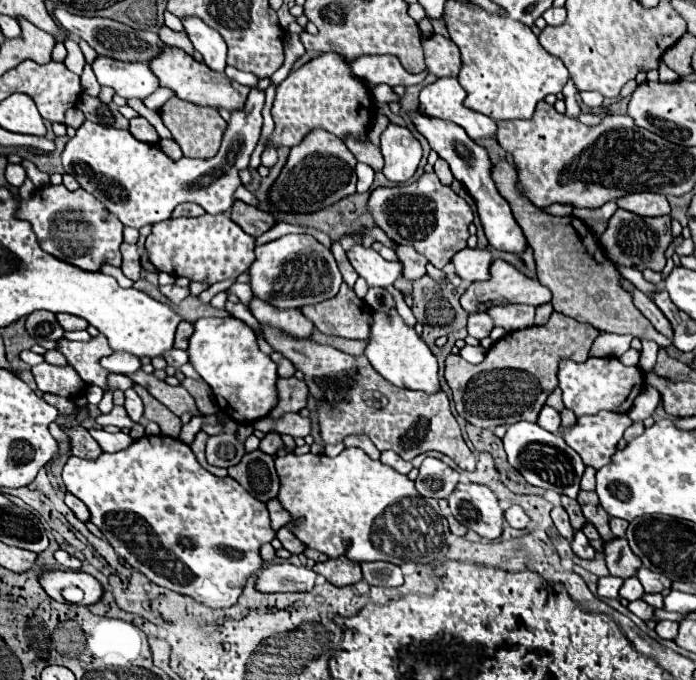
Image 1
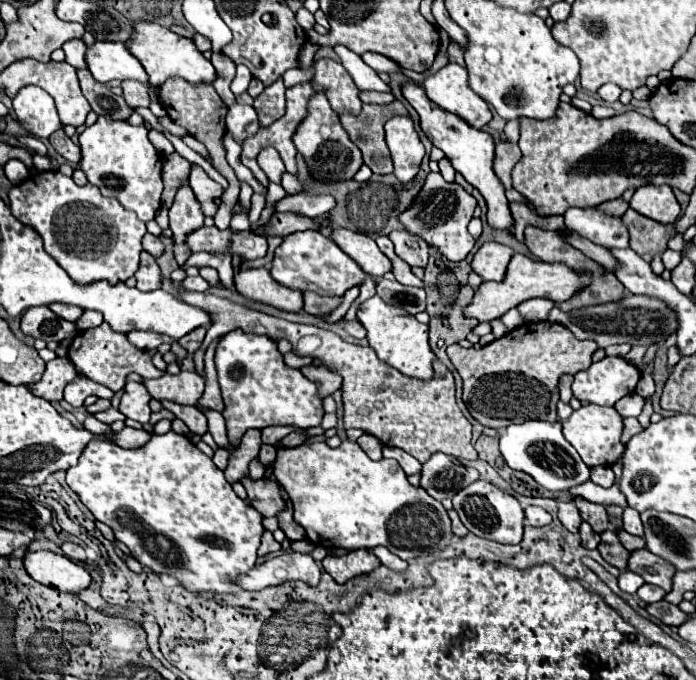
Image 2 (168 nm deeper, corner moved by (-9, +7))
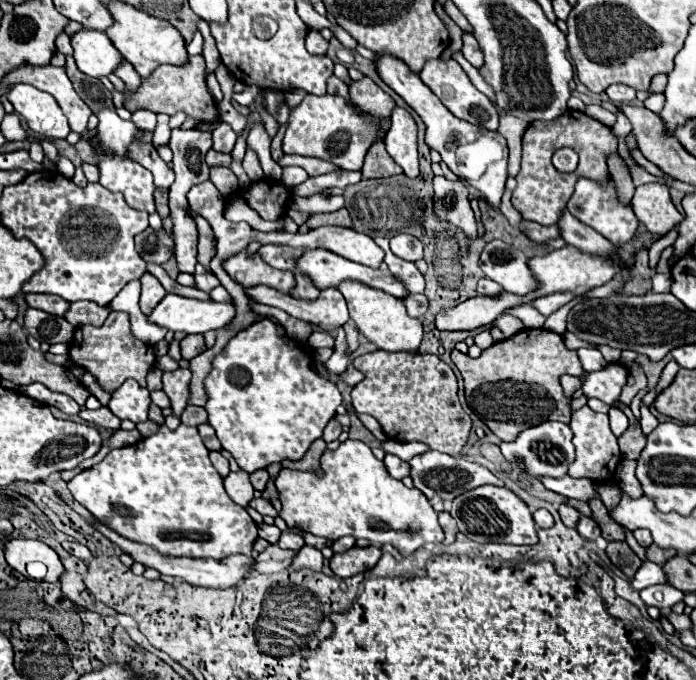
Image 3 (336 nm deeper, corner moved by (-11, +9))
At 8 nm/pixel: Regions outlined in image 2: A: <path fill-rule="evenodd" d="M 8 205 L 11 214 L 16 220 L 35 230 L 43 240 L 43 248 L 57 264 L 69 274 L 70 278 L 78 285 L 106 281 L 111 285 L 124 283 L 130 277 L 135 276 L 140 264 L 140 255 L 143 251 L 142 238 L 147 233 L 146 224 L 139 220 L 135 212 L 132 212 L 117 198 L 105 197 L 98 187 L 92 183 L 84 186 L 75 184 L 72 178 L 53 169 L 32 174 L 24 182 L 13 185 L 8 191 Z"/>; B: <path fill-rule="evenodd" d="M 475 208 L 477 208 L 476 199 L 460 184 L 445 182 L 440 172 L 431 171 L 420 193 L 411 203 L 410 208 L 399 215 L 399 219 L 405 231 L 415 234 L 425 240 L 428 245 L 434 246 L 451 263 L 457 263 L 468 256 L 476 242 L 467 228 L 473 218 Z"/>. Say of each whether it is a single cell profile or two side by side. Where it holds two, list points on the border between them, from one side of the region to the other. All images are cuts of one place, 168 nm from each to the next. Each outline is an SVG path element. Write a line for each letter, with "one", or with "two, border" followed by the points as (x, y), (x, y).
A: one
B: one

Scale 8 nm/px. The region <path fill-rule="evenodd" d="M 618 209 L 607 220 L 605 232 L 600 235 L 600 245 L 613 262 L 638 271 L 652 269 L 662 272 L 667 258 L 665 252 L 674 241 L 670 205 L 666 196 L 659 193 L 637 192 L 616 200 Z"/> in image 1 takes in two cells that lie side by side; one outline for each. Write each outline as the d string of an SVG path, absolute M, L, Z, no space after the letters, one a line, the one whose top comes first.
M637 192L616 200L618 208L636 215L657 217L670 215L670 205L666 196L659 193Z
M618 208L607 220L605 232L600 235L600 245L613 262L638 271L652 269L662 272L667 258L665 252L674 241L670 215L647 217Z

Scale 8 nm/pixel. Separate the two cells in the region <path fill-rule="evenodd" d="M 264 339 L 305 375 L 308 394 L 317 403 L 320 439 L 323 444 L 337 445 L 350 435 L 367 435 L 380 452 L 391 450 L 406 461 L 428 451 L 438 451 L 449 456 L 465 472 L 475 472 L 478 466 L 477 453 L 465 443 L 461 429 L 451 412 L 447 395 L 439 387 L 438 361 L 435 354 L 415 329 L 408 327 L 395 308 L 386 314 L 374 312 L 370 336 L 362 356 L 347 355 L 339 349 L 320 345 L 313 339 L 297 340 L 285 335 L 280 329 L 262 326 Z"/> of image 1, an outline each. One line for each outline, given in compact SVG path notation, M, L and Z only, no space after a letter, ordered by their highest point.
M395 308L386 314L374 312L374 318L370 325L370 336L364 351L373 368L378 371L386 381L393 383L401 389L423 391L428 394L439 393L438 361L435 354L415 329L408 327Z
M262 326L261 329L273 350L280 352L291 361L295 370L305 375L308 394L317 403L320 439L325 446L337 445L350 435L367 435L380 452L394 451L406 461L428 451L438 451L449 456L465 472L476 471L477 453L465 443L443 390L428 394L401 389L386 381L364 354L347 355L339 349L320 345L311 338L297 340L272 326Z

